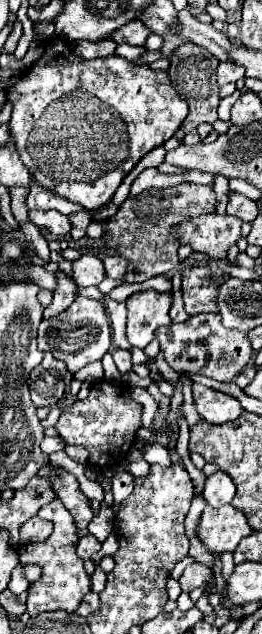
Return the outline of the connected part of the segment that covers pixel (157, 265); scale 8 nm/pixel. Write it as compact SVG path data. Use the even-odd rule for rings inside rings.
M180 184L164 190L150 188L128 198L112 220L108 220L110 234L104 236L104 240L130 262L126 282L144 282L174 270L178 266L178 238L172 236L170 228L186 222L188 218L216 212L216 204L214 188L200 184Z

